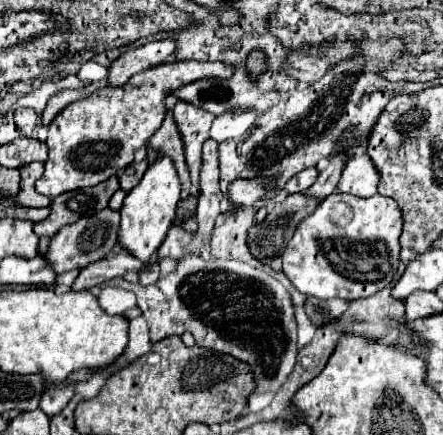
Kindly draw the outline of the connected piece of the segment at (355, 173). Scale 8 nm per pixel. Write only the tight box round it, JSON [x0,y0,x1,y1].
[338,154,380,198]

